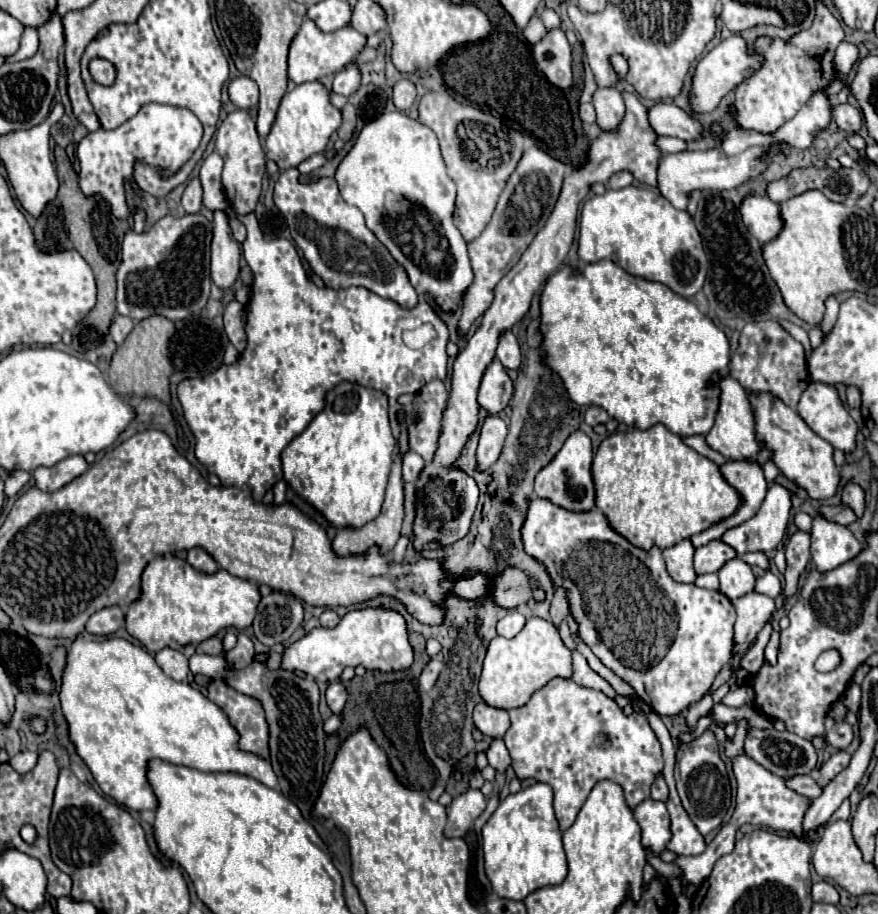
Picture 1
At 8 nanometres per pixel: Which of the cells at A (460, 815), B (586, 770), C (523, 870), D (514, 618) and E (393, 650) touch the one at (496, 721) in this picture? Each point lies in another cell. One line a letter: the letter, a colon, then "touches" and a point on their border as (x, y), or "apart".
A: apart
B: touches (509, 724)
C: apart
D: apart
E: apart

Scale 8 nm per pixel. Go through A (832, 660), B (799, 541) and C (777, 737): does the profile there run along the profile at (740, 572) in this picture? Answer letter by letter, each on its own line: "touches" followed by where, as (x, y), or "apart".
A: apart
B: apart
C: apart

